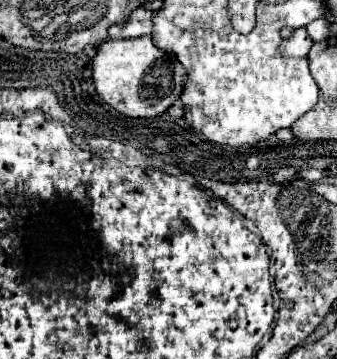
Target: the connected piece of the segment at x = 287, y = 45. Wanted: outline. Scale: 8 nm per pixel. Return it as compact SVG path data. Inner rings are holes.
M300 27L292 33L290 39L282 41L282 53L290 55L290 57L306 57L310 47L312 47L312 39L306 33L306 27Z

